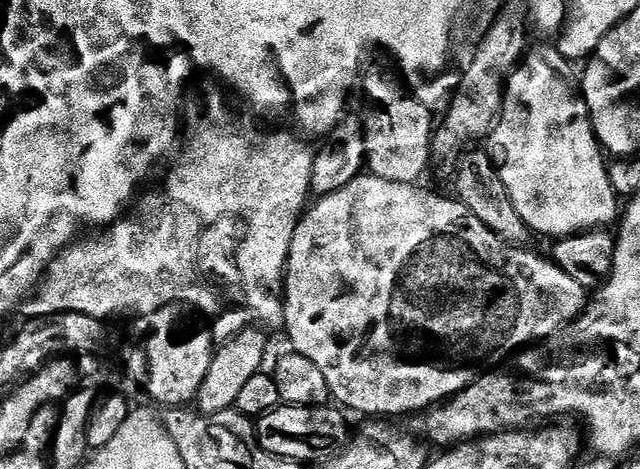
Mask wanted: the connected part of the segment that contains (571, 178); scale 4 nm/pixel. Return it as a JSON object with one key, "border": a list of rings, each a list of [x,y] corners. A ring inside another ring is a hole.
{"border":[[[558,48],[534,49],[524,56],[507,78],[507,87],[503,90],[503,112],[485,142],[486,152],[499,172],[501,183],[505,183],[505,191],[509,191],[509,199],[513,199],[517,215],[521,215],[532,234],[558,239],[614,226],[621,217],[621,198],[610,183],[608,162],[603,161],[605,153],[595,138],[582,92],[576,82],[574,85],[563,74],[565,62]]]}

